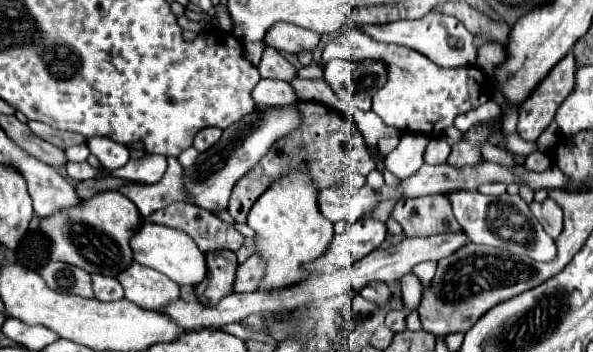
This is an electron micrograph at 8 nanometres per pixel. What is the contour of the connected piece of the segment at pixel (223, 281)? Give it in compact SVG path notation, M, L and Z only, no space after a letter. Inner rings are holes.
M226 250L226 252L208 252L206 254L206 278L194 286L194 294L198 302L204 306L214 306L218 304L224 296L232 292L232 284L236 278L236 254Z

